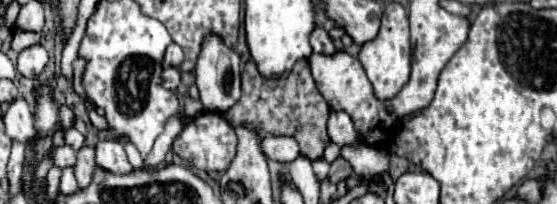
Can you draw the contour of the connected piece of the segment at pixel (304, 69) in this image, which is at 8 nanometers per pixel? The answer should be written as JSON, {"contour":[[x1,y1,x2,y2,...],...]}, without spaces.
{"contour":[[250,60,248,64,246,64,246,68,244,68,244,72,242,72,242,94,244,94,244,98,240,98,226,114,224,114,224,118,232,124,232,126,248,126,248,128,252,128,252,130,256,130,256,132,260,132,260,134,274,134,274,136,292,136,292,138,296,138,296,142,300,144,300,152,304,154,304,156,308,156,310,160,318,160,322,154,324,154,324,148,326,148,326,144,330,142,330,138,328,138,328,134,326,134,326,122,328,122,328,114,330,114,330,106,326,104,326,100,322,98,322,94,318,92,318,88,316,88,316,82,314,82,314,78,312,78,312,74,310,74,310,64,308,64,308,60,300,60,300,62,296,62,296,66,294,66,294,70,290,72,290,76,288,78,270,78,270,80,266,80,264,76,260,76,258,74,258,68,256,68,256,64]]}

